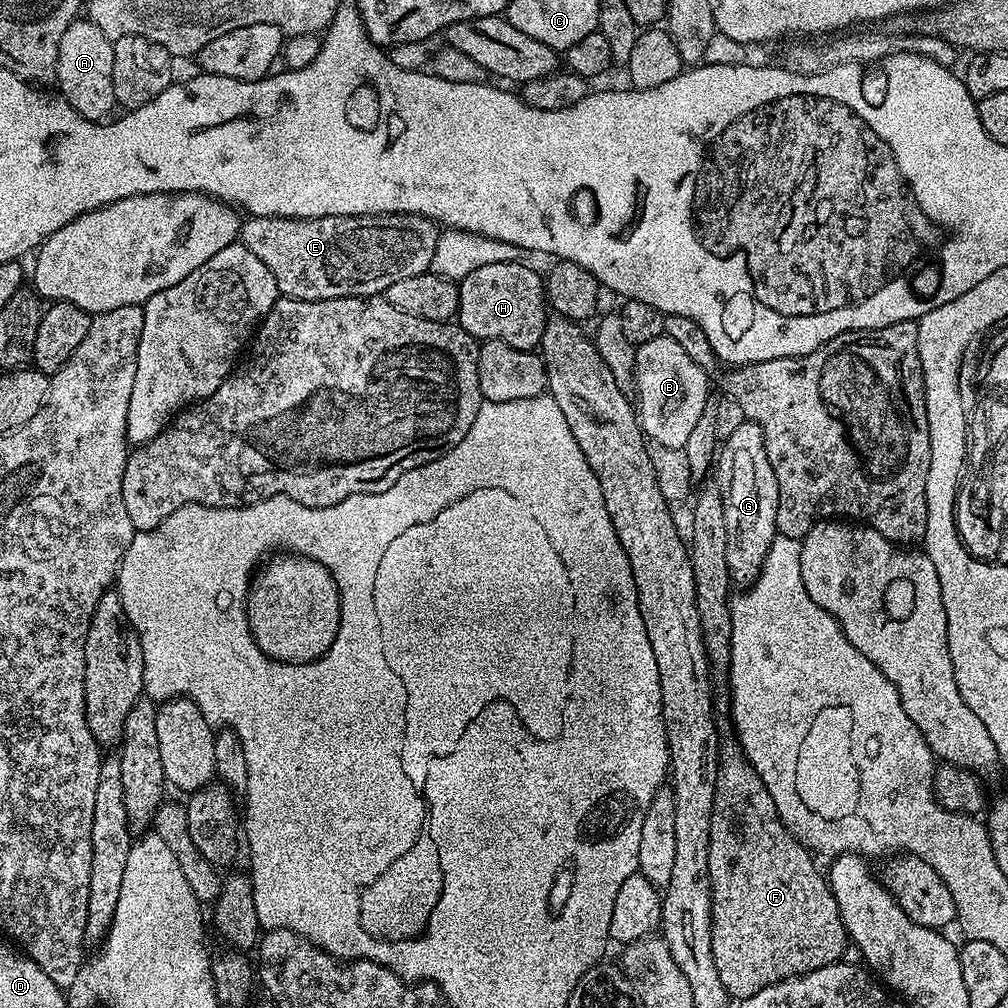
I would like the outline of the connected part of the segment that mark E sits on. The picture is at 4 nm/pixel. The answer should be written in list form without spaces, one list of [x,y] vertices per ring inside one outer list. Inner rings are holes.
[[[409,212],[309,220],[248,216],[241,223],[238,240],[274,274],[281,297],[333,300],[339,296],[378,296],[401,278],[429,271],[440,233],[436,221]]]

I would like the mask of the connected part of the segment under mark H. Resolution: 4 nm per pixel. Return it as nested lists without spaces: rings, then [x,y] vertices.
[[[493,262],[491,266],[478,266],[478,270],[472,271],[471,274],[466,274],[466,278],[459,281],[458,287],[460,293],[458,294],[458,310],[456,311],[455,319],[458,321],[460,327],[466,329],[477,342],[501,340],[510,346],[514,346],[518,350],[526,350],[527,352],[530,352],[539,349],[540,339],[544,333],[544,328],[547,326],[550,319],[550,309],[544,294],[544,282],[545,277],[541,275],[541,273],[530,270],[530,266],[522,266],[518,262]]]

